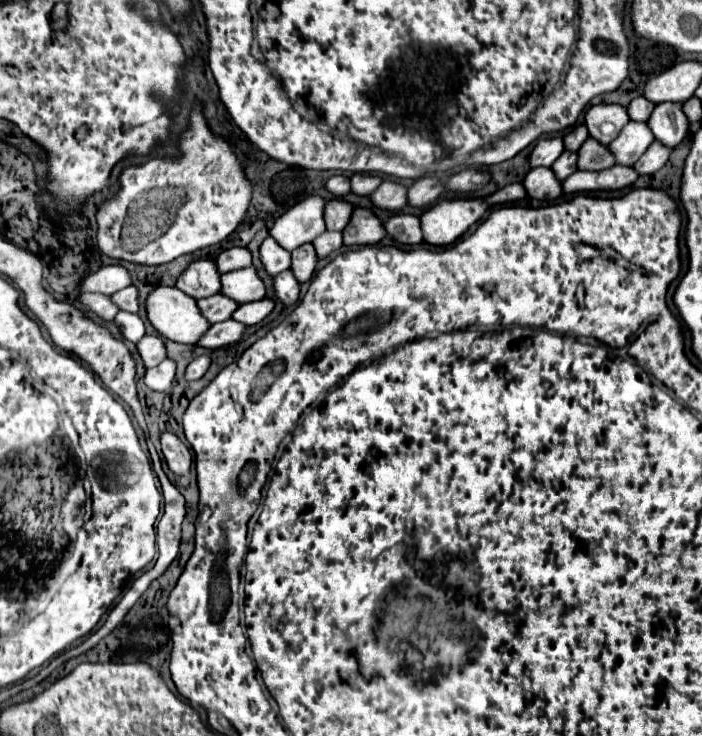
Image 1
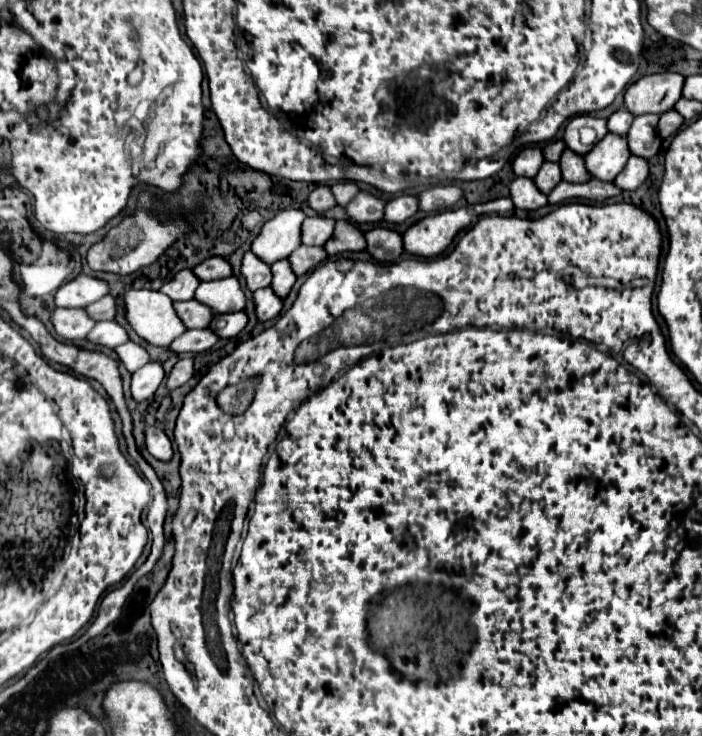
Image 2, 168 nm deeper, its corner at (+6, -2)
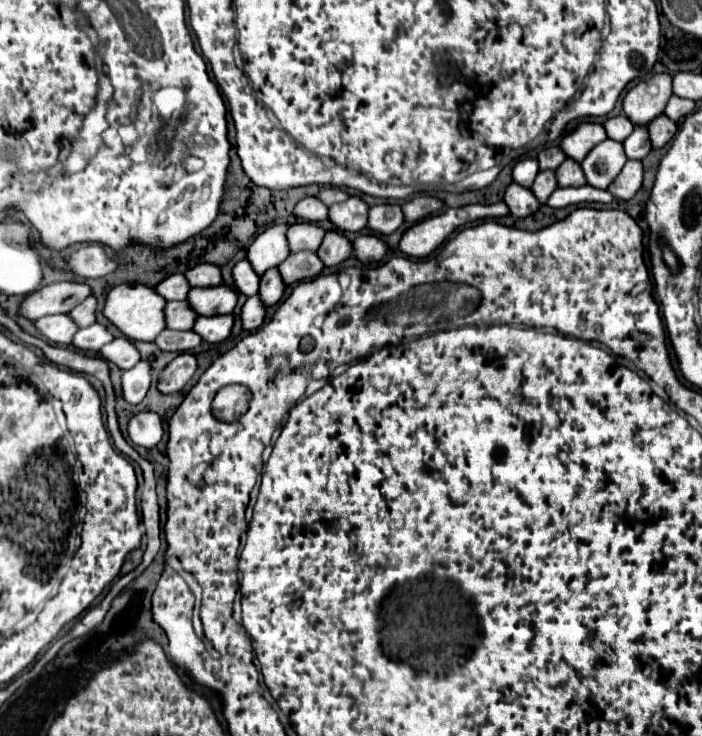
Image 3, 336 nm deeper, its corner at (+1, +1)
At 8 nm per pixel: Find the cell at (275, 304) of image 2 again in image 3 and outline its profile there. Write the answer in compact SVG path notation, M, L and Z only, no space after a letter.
M253 295L245 301L243 311L241 311L241 319L243 319L243 329L247 329L247 331L255 331L263 325L263 321L265 321L265 303L261 303L259 295Z

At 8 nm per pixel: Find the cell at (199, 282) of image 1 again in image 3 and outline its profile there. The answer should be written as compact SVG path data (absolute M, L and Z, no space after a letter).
M175 273L175 275L169 275L167 279L163 279L155 291L165 297L167 301L183 301L187 299L187 293L189 293L189 281L185 281L185 275L183 273Z

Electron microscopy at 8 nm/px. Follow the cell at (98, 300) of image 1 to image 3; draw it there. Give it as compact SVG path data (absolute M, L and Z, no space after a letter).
M47 315L35 321L37 329L43 333L43 337L57 345L69 345L73 341L75 331L79 329L69 315Z

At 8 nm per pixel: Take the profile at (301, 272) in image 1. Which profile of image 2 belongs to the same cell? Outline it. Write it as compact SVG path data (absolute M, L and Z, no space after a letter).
M280 260L280 262L274 262L272 264L272 284L270 288L274 290L276 296L280 298L286 298L286 294L290 292L290 288L294 286L296 282L296 276L292 274L290 266L288 266L288 260Z

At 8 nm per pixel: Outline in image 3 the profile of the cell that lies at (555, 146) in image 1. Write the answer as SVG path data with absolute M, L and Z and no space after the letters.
M525 157L521 159L515 167L513 167L513 181L523 185L523 187L531 187L535 177L539 173L539 163L537 159L531 159L531 157Z

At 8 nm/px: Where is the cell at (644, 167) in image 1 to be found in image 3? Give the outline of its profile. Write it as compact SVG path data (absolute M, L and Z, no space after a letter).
M627 161L617 179L609 185L609 191L617 199L631 199L643 183L643 165L641 161Z

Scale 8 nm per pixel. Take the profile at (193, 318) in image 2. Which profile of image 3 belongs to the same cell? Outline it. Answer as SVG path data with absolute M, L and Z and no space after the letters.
M169 301L165 307L167 315L167 329L193 329L193 323L197 321L197 313L193 307L189 307L189 301Z

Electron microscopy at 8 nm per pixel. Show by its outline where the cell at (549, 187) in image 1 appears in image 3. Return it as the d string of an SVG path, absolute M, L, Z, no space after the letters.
M511 183L507 187L505 203L509 205L509 211L515 217L527 217L541 207L537 197L533 197L533 191L527 189L527 187L521 187L519 183Z

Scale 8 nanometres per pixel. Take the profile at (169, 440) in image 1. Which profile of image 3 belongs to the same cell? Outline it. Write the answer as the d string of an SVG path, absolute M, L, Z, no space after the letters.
M145 411L145 413L137 413L131 421L129 421L129 439L135 445L153 449L159 445L159 441L163 439L163 425L161 425L161 417L157 413Z

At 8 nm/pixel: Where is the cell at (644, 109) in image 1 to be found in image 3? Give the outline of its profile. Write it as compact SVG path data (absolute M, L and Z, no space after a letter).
M617 115L617 117L611 117L611 119L605 121L605 131L607 131L609 139L623 141L623 139L627 139L631 135L633 123L625 115Z

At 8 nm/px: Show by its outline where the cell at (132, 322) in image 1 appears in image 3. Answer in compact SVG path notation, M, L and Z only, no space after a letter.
M95 323L95 325L89 325L85 329L79 329L73 337L73 345L83 349L83 351L99 351L103 345L107 345L109 341L113 341L115 337L111 335L111 331L101 325L101 323Z

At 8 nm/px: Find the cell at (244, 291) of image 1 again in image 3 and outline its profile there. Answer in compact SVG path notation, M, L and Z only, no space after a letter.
M229 285L217 287L193 287L189 291L189 303L199 315L223 315L233 313L237 305L237 293Z

